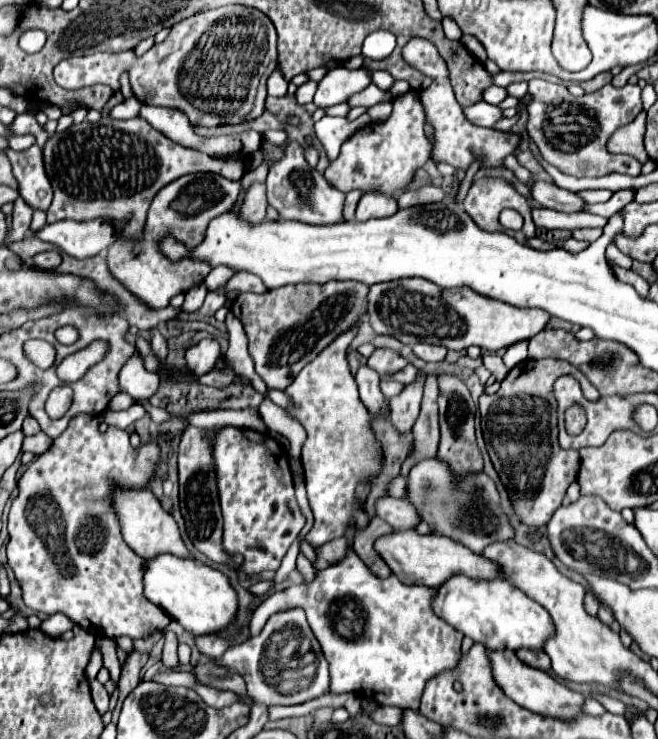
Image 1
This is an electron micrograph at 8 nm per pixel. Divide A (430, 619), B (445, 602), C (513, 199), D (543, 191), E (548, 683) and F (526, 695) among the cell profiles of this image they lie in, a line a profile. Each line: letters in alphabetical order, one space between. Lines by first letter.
A
B
C
D
E F

